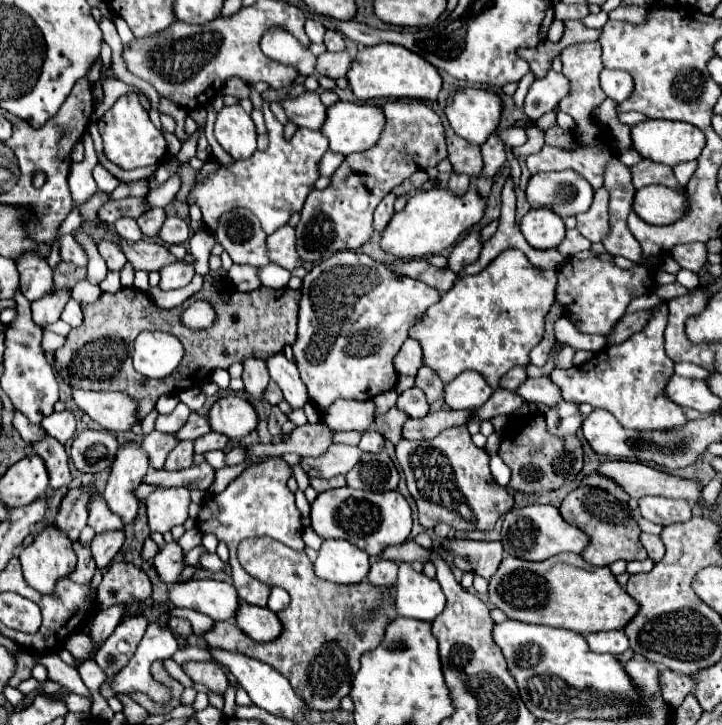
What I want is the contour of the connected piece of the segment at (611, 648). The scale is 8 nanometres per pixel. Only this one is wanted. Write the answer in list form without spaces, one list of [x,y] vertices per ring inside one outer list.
[[[600,631],[586,635],[586,641],[596,653],[624,653],[628,649],[628,637],[624,631]]]

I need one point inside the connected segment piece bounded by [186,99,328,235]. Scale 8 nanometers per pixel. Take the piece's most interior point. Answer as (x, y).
(273, 184)

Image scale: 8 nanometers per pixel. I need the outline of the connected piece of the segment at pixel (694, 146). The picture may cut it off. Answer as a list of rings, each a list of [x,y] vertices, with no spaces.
[[[646,119],[638,125],[632,127],[632,147],[650,161],[664,163],[664,165],[678,165],[682,161],[694,161],[700,157],[706,137],[700,129],[696,129],[690,123],[680,123],[680,121],[666,121],[666,119]]]

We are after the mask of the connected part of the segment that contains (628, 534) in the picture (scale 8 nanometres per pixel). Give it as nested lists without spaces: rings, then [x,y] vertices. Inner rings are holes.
[[[578,487],[574,489],[560,505],[560,515],[564,517],[566,523],[578,527],[580,531],[584,531],[590,537],[590,543],[586,545],[586,549],[582,551],[582,559],[590,565],[596,567],[604,567],[610,565],[618,559],[624,561],[636,561],[636,559],[644,559],[646,551],[638,539],[640,535],[640,527],[634,521],[632,511],[628,509],[626,503],[618,503],[616,497],[612,497],[610,493],[602,491],[602,489],[592,489],[592,487]]]

